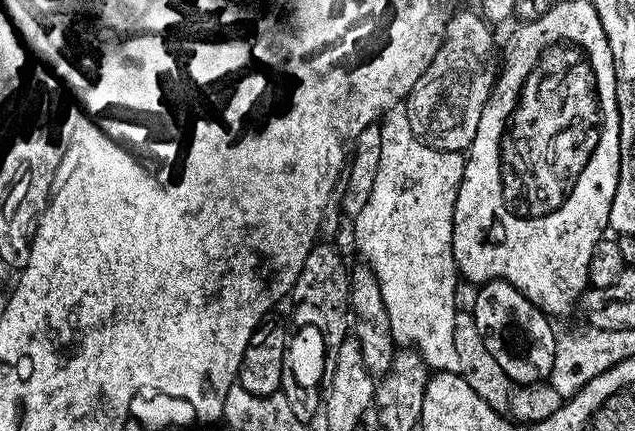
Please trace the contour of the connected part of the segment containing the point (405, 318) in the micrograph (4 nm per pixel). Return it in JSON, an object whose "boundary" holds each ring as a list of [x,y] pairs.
{"boundary":[[[405,106],[388,109],[380,120],[380,169],[368,196],[368,205],[353,216],[354,243],[363,260],[374,270],[388,309],[394,342],[399,348],[413,348],[431,372],[447,371],[453,375],[460,369],[460,353],[456,349],[456,289],[460,282],[454,260],[454,206],[464,177],[467,156],[461,151],[438,151],[416,138]]]}

